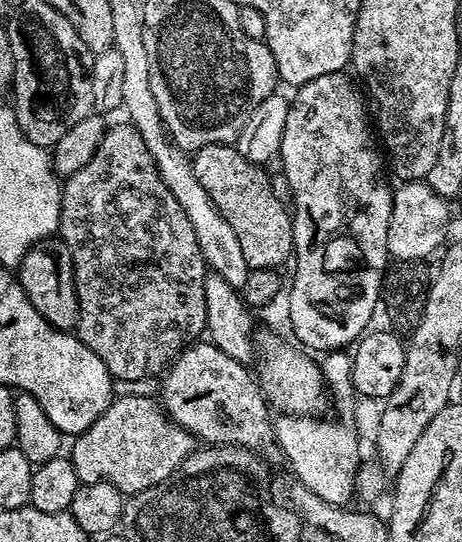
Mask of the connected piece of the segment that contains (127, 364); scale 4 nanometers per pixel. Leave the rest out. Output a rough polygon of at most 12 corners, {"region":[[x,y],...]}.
{"region":[[131,123],[65,178],[76,336],[115,382],[206,333],[196,231]]}

